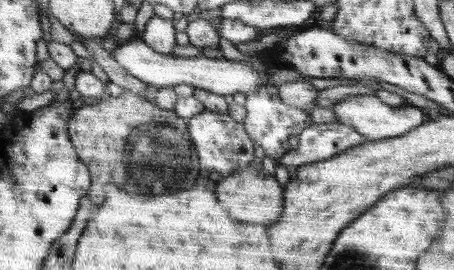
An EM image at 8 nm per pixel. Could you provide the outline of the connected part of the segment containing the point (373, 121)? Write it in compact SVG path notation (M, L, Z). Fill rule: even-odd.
M369 94L349 96L349 98L333 104L331 109L335 112L336 120L347 126L352 126L353 130L359 132L361 136L365 136L368 141L381 141L403 136L412 129L418 128L425 120L425 114L414 105L407 103L407 108L393 108L393 106L384 103L382 99L377 98L376 95L369 96Z

